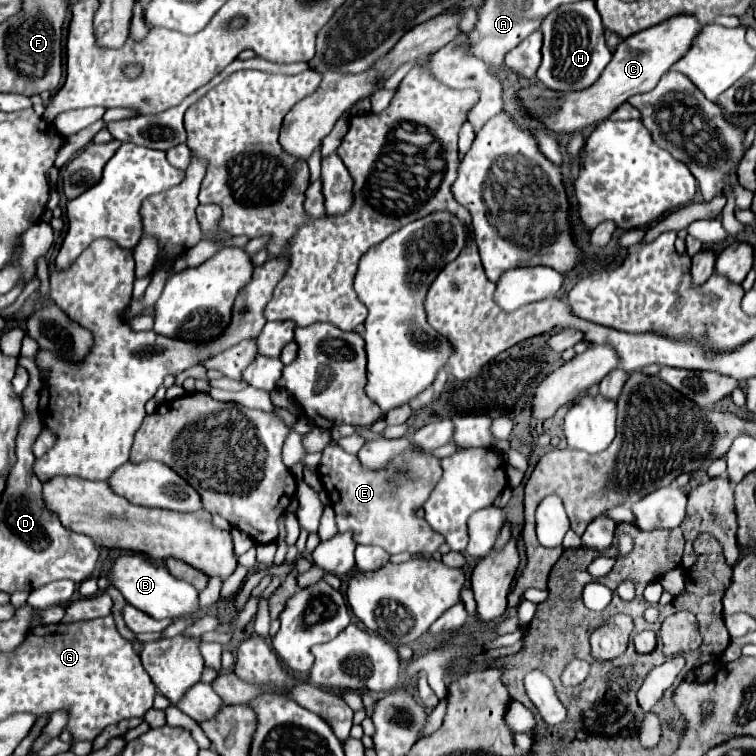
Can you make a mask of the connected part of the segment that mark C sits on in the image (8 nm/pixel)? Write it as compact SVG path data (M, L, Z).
M692 14L672 16L652 28L646 28L642 32L636 32L636 34L624 38L618 44L618 48L616 48L610 64L602 72L600 80L596 84L592 84L590 88L586 88L582 92L554 92L544 86L532 86L532 88L520 92L520 100L534 118L542 120L554 132L584 130L592 124L606 120L630 96L650 92L658 84L660 76L666 74L670 70L670 66L674 66L688 52L688 48L692 46L696 36L704 30L704 26L706 24L696 20L696 16L692 16Z

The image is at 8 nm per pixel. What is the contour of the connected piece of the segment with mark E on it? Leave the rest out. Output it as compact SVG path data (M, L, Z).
M336 442L328 444L328 454L322 454L322 460L318 464L318 476L322 486L326 488L332 508L336 512L336 524L338 532L352 532L352 538L356 544L372 544L384 548L388 554L398 552L410 552L410 554L434 554L438 546L444 542L444 536L434 532L424 518L416 514L416 510L428 500L432 488L442 476L440 460L422 452L406 452L402 456L396 456L394 464L386 470L366 470L360 466L358 458L354 454L344 452Z

